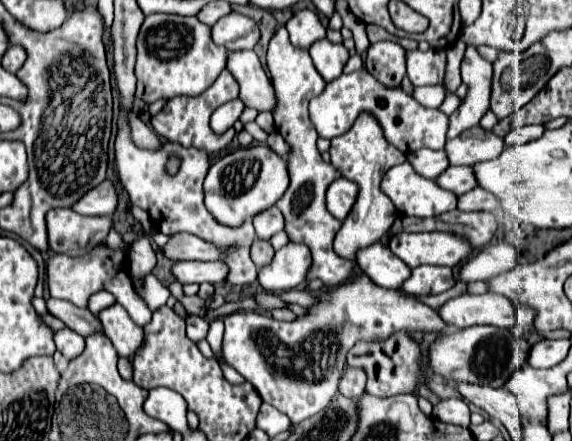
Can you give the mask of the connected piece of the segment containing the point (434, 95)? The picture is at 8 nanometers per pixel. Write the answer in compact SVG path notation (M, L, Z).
M439 85L417 87L417 89L413 91L413 97L415 97L421 105L435 109L435 107L439 107L439 105L443 103L443 99L445 99L445 89L439 87Z

